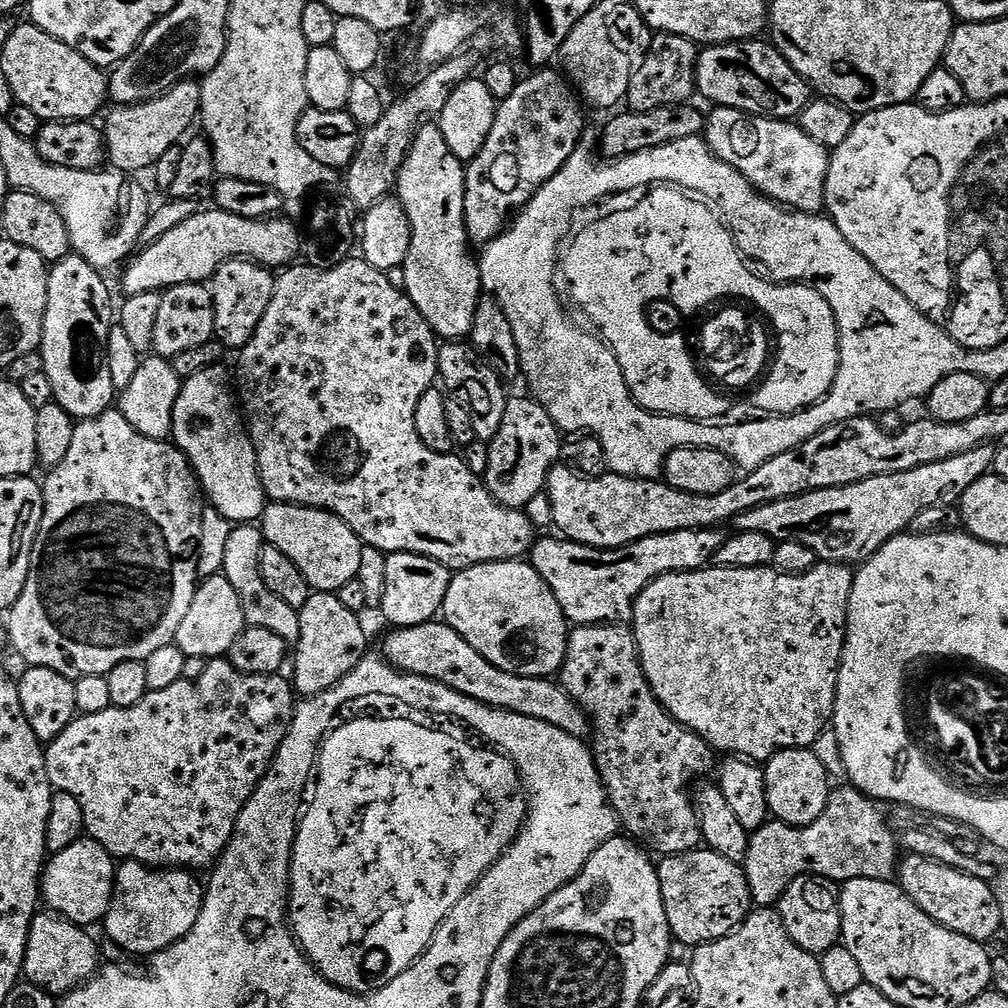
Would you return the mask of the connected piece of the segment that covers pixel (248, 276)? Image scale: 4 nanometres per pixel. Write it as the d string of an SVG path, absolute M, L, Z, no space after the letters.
M243 258L225 260L224 265L212 276L210 287L214 302L215 339L221 342L225 349L242 349L250 342L250 338L254 338L254 330L258 330L262 314L266 314L266 306L270 306L275 285L276 276L273 269L264 268Z

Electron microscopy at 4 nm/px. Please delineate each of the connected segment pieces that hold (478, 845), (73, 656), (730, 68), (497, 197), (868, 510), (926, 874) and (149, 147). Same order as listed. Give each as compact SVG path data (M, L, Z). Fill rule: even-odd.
M351 723L333 727L332 731L324 737L324 743L320 745L320 754L314 769L314 787L299 817L296 841L292 847L292 872L288 875L286 919L301 952L308 957L309 964L320 975L325 976L335 988L345 988L347 992L364 994L369 991L368 980L364 977L364 959L371 952L381 952L384 955L384 960L388 963L384 968L385 977L397 976L411 968L431 946L440 923L477 884L478 877L485 871L484 868L487 868L488 864L492 864L493 861L497 861L498 858L504 858L505 852L518 838L528 818L528 798L524 784L520 780L518 770L503 752L493 750L488 746L457 744L456 741L448 740L446 736L424 739L422 730L412 728L410 724Z
M109 410L101 416L81 420L76 424L74 438L70 441L70 450L58 466L47 473L42 480L44 489L44 513L38 526L36 541L30 554L30 570L26 574L26 586L22 586L22 598L7 609L8 643L11 651L16 651L25 661L25 665L34 668L45 668L62 674L66 679L75 681L83 676L107 676L114 666L131 660L144 661L154 650L175 641L178 626L182 618L190 611L190 602L198 587L196 575L196 552L200 548L202 534L202 514L206 507L200 481L183 452L175 443L146 438L134 430L119 410Z
M757 38L754 40L737 40L734 44L713 44L700 48L700 56L696 60L696 90L702 97L705 96L709 100L709 105L717 108L733 108L739 112L745 112L751 116L765 116L771 120L787 120L795 121L799 117L800 111L805 108L811 100L814 99L814 89L811 84L807 84L804 79L794 70L794 66L790 66L790 62L786 62L786 58L782 58L782 54L771 43L765 42L763 39Z
M552 70L533 71L529 80L521 79L513 93L499 101L494 126L490 126L490 138L486 138L479 154L467 161L464 222L469 245L483 246L500 235L508 227L510 218L525 208L536 191L562 170L581 143L582 100L559 71L548 71Z
M985 446L966 450L966 454L958 454L954 458L946 458L942 462L930 462L930 466L918 466L914 470L906 470L902 474L886 474L866 478L862 482L847 484L841 488L823 488L807 492L801 496L782 498L778 502L770 502L766 506L758 506L754 510L746 510L746 514L738 514L734 521L737 532L753 532L766 534L774 541L789 540L802 546L810 546L814 550L817 561L830 564L847 564L859 566L869 560L874 553L882 550L886 542L911 529L914 518L922 514L922 510L930 510L941 506L952 506L961 496L978 482L978 478L989 475L996 462L996 448Z
M908 854L899 861L898 883L900 889L912 899L914 906L921 908L931 920L954 934L989 942L1002 931L998 898L989 881L979 880L938 862Z
M195 79L184 80L158 98L141 104L116 106L111 110L108 121L102 124L107 163L115 171L125 174L137 174L147 168L149 171L155 169L158 158L162 158L166 150L177 147L185 139L184 131L191 126L192 120L194 124L197 119L200 84Z

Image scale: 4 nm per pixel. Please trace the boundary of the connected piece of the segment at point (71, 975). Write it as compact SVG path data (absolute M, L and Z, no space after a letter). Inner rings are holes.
M37 911L32 919L24 955L23 979L38 986L52 996L63 998L92 979L102 964L97 941L87 936L85 929L68 920L62 920L55 912Z

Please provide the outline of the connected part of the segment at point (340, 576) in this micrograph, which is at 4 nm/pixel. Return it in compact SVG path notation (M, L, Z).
M269 503L262 517L262 531L267 543L272 544L306 578L312 592L330 592L336 594L342 586L357 579L362 566L362 550L358 534L342 518L320 508L304 508L300 504Z

